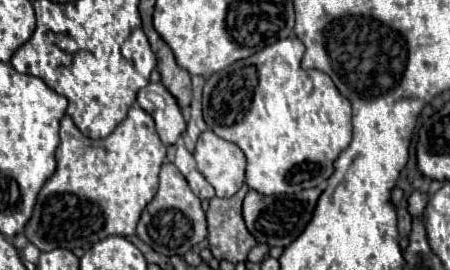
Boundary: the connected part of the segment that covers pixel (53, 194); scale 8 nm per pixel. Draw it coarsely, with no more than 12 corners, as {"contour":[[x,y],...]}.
{"contour":[[133,105],[107,139],[61,119],[25,237],[135,235],[167,155]]}

